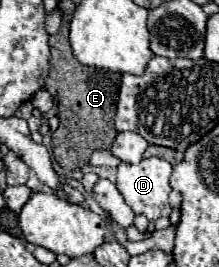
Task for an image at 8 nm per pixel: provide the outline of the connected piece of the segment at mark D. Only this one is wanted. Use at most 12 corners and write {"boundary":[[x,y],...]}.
{"boundary":[[120,163],[116,185],[136,215],[168,217],[172,165]]}

